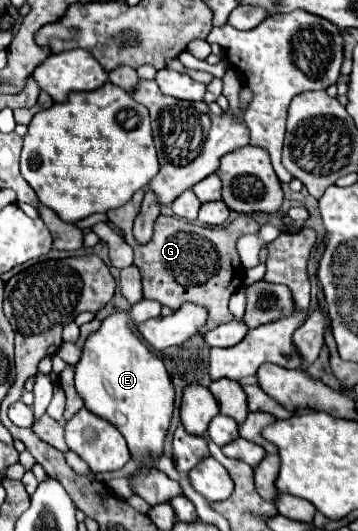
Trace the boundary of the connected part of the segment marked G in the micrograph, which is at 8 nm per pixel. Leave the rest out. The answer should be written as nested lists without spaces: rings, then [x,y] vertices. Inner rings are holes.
[[[139,190],[125,205],[117,207],[117,211],[107,211],[109,221],[113,221],[113,224],[123,231],[125,241],[135,251],[135,265],[141,269],[143,275],[143,297],[155,299],[161,305],[171,307],[173,311],[179,309],[183,301],[205,305],[209,309],[207,329],[215,329],[221,323],[231,321],[233,317],[227,309],[229,297],[245,281],[245,271],[237,253],[237,239],[249,233],[257,233],[261,225],[249,215],[233,219],[227,227],[203,227],[177,217],[159,215],[155,221],[153,239],[147,245],[137,245],[132,230],[144,195],[145,192]]]

